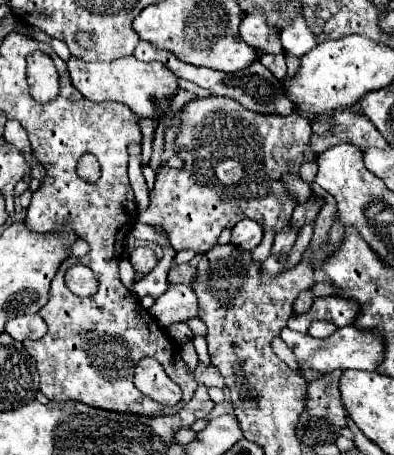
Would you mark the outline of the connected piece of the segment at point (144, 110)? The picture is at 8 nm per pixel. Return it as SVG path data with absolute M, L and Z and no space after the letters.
M125 56L113 62L83 62L71 58L67 62L75 88L93 102L113 100L125 104L139 118L159 118L159 100L171 100L179 90L177 76L161 62L139 62L133 56Z

